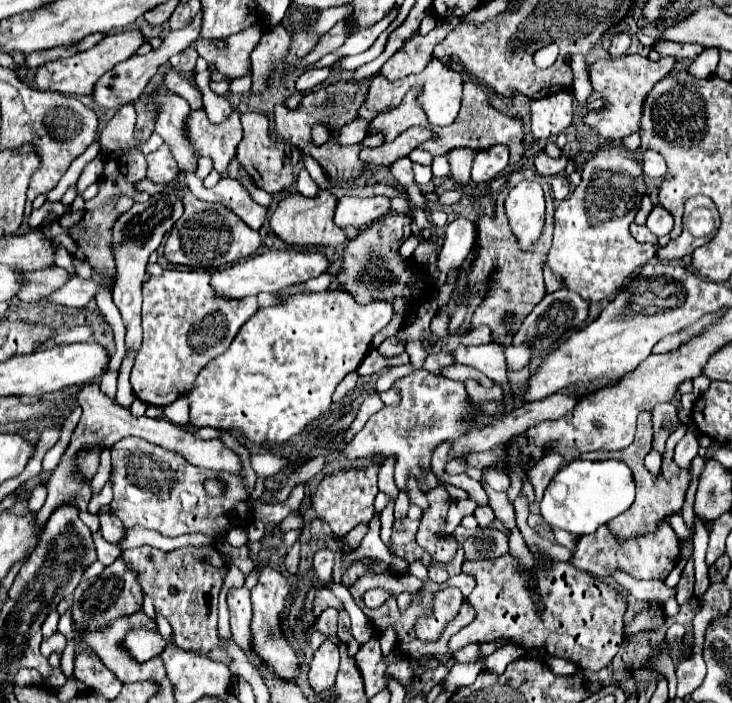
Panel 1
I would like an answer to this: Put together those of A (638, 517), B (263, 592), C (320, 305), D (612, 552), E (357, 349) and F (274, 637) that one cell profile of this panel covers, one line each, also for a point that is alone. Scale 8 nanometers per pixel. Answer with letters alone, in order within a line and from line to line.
A
B F
C E
D

